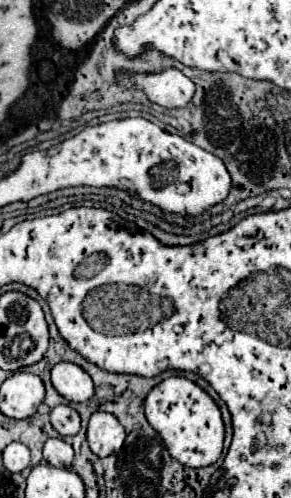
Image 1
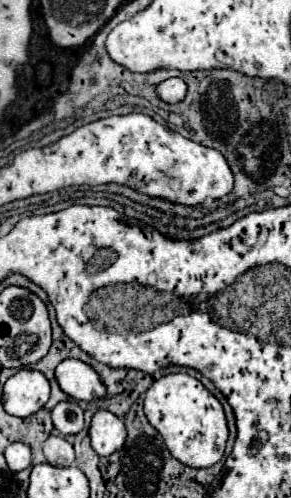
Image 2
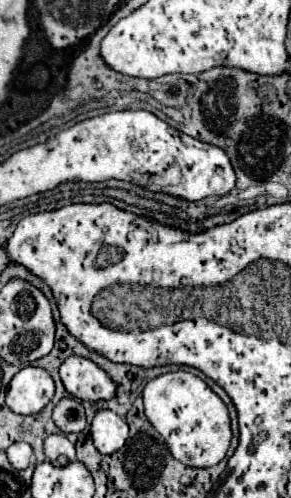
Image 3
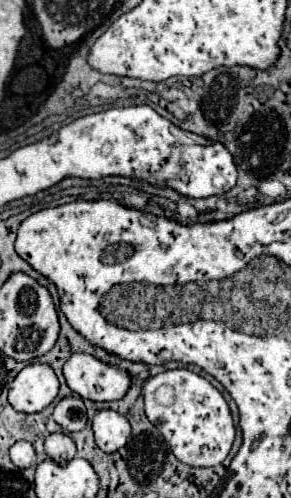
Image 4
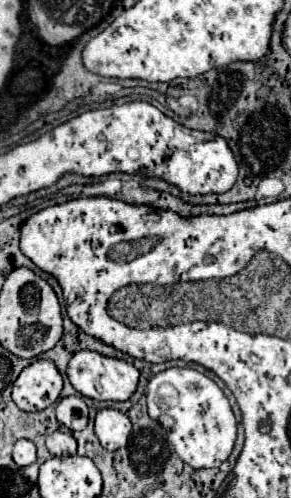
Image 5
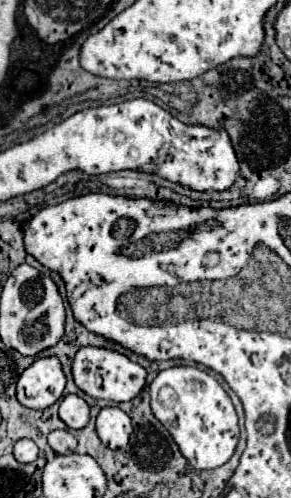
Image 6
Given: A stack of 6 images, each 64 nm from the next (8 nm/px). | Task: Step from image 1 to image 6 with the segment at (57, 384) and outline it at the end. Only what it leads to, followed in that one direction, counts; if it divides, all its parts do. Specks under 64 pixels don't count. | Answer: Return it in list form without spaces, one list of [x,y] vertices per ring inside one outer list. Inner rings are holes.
[[[80,348],[72,364],[72,374],[76,386],[88,396],[114,402],[126,402],[136,398],[144,390],[148,376],[148,372],[138,362],[132,362],[128,356],[110,348]]]

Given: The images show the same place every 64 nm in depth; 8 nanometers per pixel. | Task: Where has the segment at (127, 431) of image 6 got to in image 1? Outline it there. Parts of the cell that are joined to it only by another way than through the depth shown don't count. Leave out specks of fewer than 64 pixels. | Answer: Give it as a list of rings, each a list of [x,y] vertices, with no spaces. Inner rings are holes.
[[[94,412],[88,424],[88,444],[92,452],[106,458],[122,448],[126,440],[124,426],[110,412]]]

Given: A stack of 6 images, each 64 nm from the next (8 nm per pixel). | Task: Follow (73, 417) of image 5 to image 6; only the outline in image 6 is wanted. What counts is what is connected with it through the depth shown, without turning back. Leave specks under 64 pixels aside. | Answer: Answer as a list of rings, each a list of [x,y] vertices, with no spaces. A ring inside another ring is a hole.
[[[68,394],[60,402],[60,418],[74,430],[84,428],[90,420],[90,406],[86,404],[84,398],[76,394]]]

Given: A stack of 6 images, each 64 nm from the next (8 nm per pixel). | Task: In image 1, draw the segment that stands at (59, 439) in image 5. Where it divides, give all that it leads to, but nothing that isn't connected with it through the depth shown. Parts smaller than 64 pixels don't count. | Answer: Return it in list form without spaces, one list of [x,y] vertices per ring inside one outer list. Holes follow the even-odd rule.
[[[48,438],[44,444],[44,458],[56,468],[70,468],[74,460],[74,450],[62,438]]]

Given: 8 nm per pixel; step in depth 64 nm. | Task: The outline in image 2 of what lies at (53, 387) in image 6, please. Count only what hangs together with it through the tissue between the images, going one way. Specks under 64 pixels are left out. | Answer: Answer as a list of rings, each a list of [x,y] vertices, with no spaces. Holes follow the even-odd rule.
[[[18,370],[4,384],[4,410],[12,416],[28,418],[36,414],[50,398],[48,378],[40,370]]]

